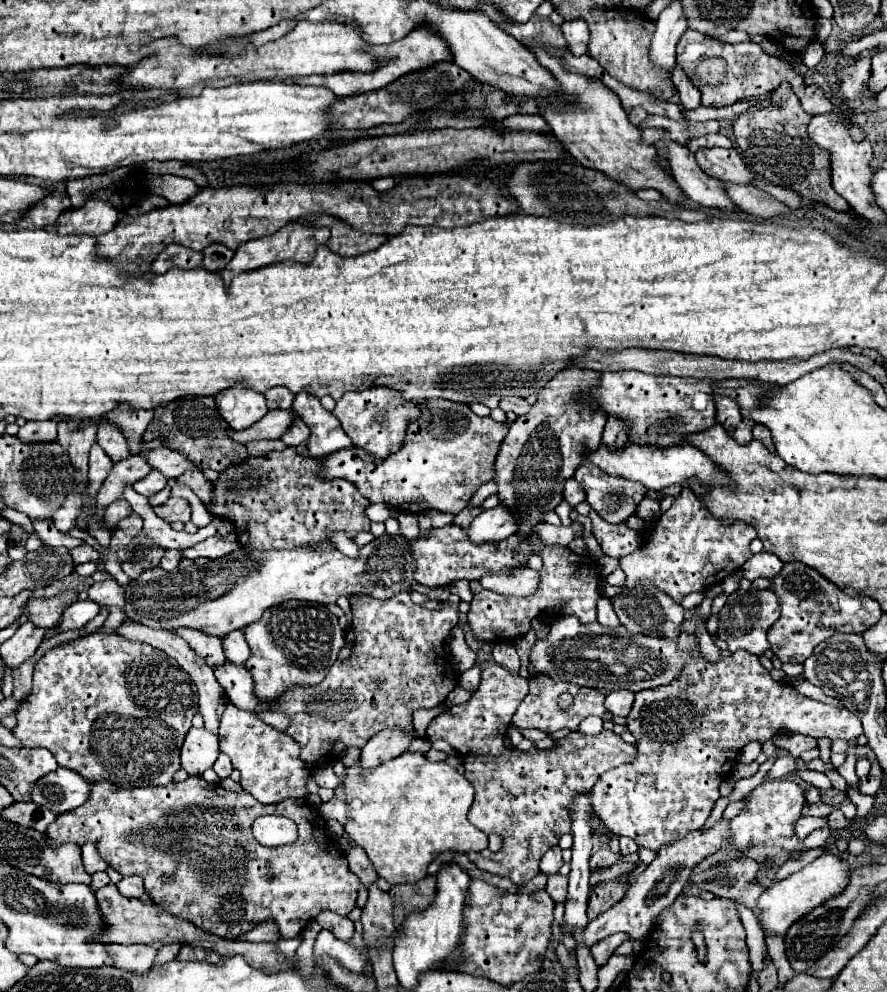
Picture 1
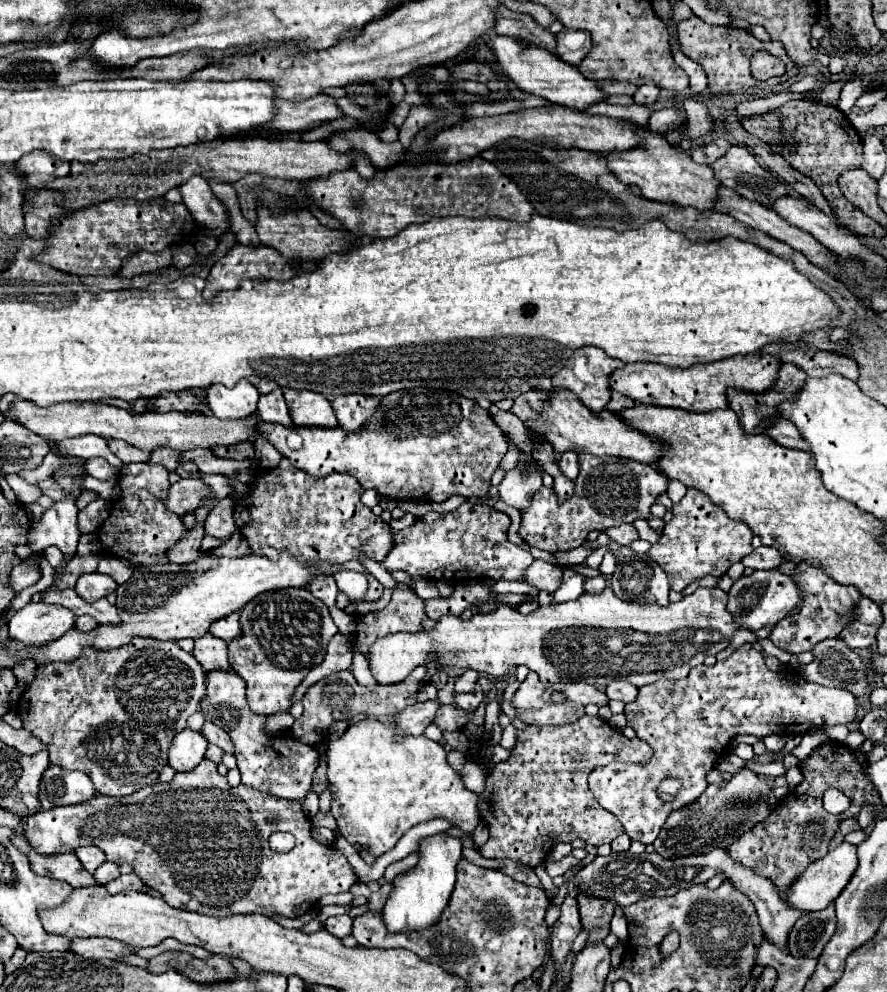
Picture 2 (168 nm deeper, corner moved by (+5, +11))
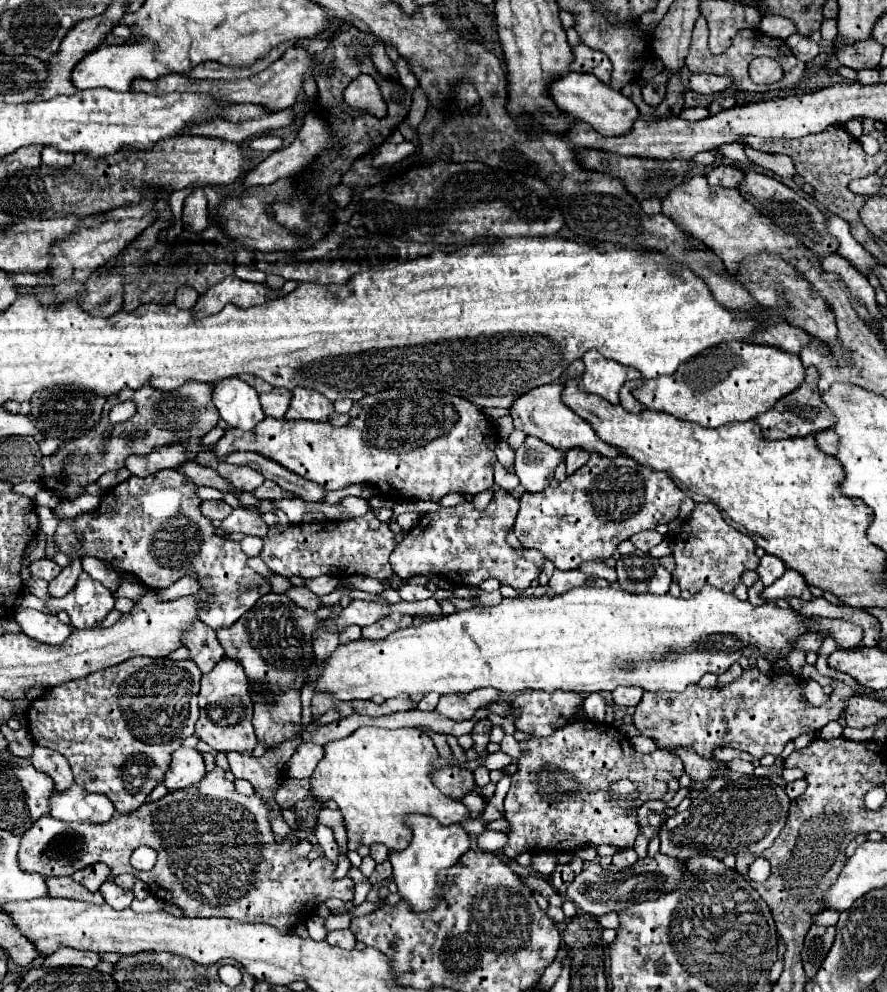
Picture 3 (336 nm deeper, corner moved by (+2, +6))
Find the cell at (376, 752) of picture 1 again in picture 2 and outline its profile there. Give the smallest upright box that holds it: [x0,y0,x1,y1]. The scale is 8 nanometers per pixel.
[391,700,439,742]

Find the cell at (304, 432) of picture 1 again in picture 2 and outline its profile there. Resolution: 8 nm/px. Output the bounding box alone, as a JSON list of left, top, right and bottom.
[257,390,293,426]

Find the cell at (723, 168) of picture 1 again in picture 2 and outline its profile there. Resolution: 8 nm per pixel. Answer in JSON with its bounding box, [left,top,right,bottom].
[711,146,787,206]

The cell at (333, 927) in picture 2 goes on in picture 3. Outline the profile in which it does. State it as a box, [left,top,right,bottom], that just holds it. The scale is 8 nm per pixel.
[326,929,356,951]

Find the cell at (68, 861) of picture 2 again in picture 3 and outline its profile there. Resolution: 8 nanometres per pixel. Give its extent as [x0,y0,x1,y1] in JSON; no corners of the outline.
[46,877,104,905]

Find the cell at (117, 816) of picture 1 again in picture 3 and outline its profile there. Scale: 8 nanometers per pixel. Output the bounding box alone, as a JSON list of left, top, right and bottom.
[18,767,354,933]

